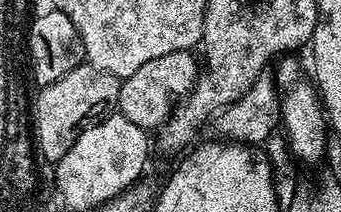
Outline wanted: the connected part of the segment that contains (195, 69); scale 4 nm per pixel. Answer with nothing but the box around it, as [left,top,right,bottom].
[117,50,200,130]

